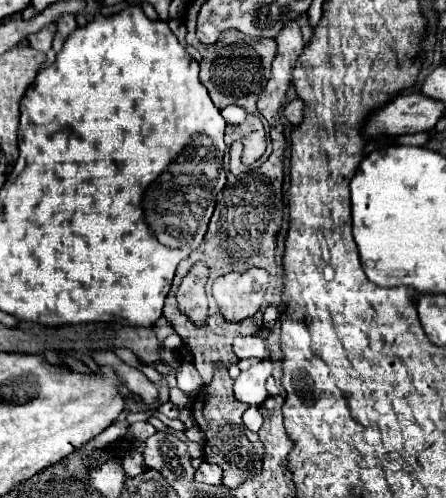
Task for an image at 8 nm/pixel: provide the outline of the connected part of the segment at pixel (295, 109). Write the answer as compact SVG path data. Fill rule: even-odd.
M298 98L288 100L288 102L284 104L284 116L286 116L292 124L298 124L298 122L300 122L300 118L302 118L302 104L298 102Z

